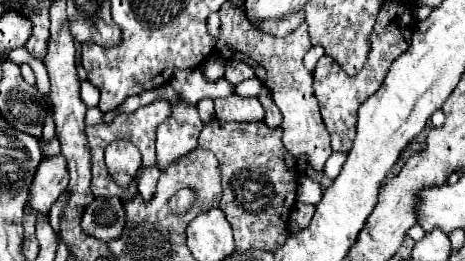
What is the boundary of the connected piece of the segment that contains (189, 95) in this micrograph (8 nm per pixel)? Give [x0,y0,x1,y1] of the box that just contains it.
[170,68,234,104]

